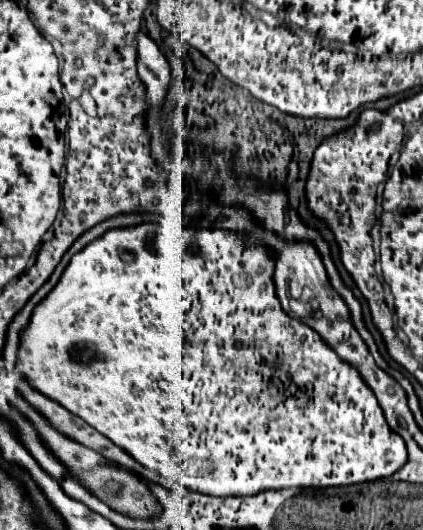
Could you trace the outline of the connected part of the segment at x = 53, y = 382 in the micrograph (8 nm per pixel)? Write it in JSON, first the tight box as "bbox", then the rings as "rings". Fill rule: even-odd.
{"bbox":[17,222,407,496],"rings":[[[149,222],[145,224],[145,232],[137,236],[137,228],[111,228],[91,244],[87,244],[65,268],[61,280],[57,286],[35,306],[33,316],[27,324],[27,328],[19,334],[19,350],[17,350],[17,372],[23,374],[23,378],[41,392],[43,396],[59,402],[63,408],[73,412],[85,422],[91,422],[91,426],[101,432],[107,438],[113,438],[113,444],[123,448],[129,456],[133,456],[137,462],[141,462],[145,468],[159,472],[163,478],[175,480],[181,486],[201,492],[207,496],[251,496],[265,490],[283,490],[283,488],[329,488],[329,486],[349,486],[349,484],[361,484],[377,478],[385,478],[395,474],[407,464],[407,446],[405,440],[393,432],[383,416],[383,410],[373,396],[373,390],[365,384],[359,370],[345,362],[313,328],[309,328],[305,322],[291,318],[277,298],[275,288],[275,266],[277,266],[277,252],[261,242],[251,242],[249,232],[233,232],[227,228],[195,228],[189,226],[187,234],[183,236],[181,244],[171,248],[171,244],[155,244],[149,248]],[[275,354],[283,356],[285,370],[293,374],[295,382],[301,388],[307,388],[311,392],[313,388],[313,400],[301,396],[295,392],[295,388],[289,388],[285,392],[283,402],[277,402],[271,398],[267,390],[267,380],[275,378],[277,382],[285,382],[285,376],[271,374],[265,366],[261,366],[261,360],[269,360]]]}

